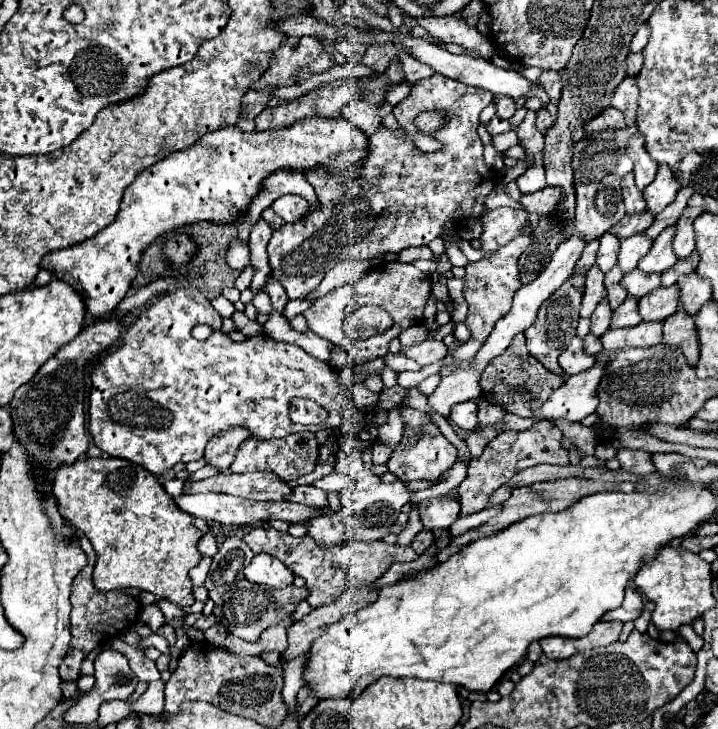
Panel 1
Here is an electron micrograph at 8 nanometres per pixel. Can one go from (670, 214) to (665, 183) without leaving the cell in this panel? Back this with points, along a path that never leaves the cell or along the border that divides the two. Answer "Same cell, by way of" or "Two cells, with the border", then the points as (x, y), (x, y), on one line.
Two cells, with the border (655, 217), (668, 204), (674, 201), (681, 187)

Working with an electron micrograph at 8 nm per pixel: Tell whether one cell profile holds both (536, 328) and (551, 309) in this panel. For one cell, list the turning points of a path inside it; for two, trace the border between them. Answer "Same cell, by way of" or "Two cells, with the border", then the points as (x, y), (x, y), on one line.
Same cell, by way of (548, 322)

